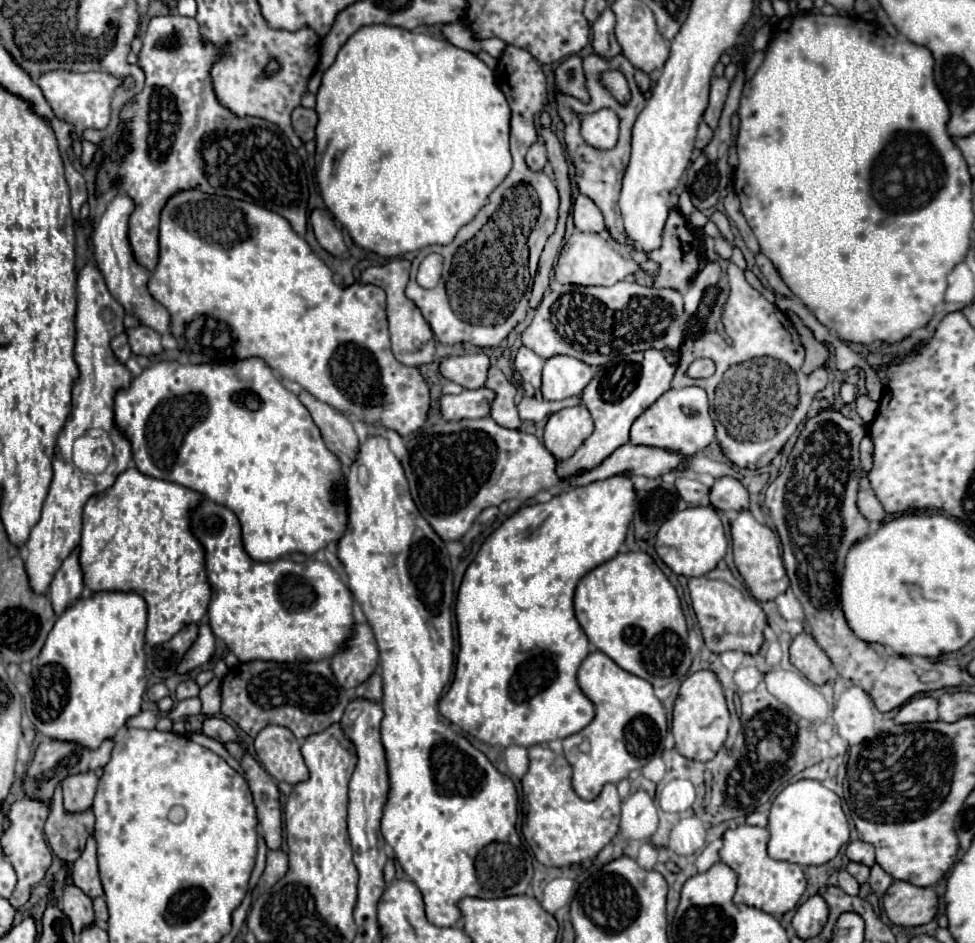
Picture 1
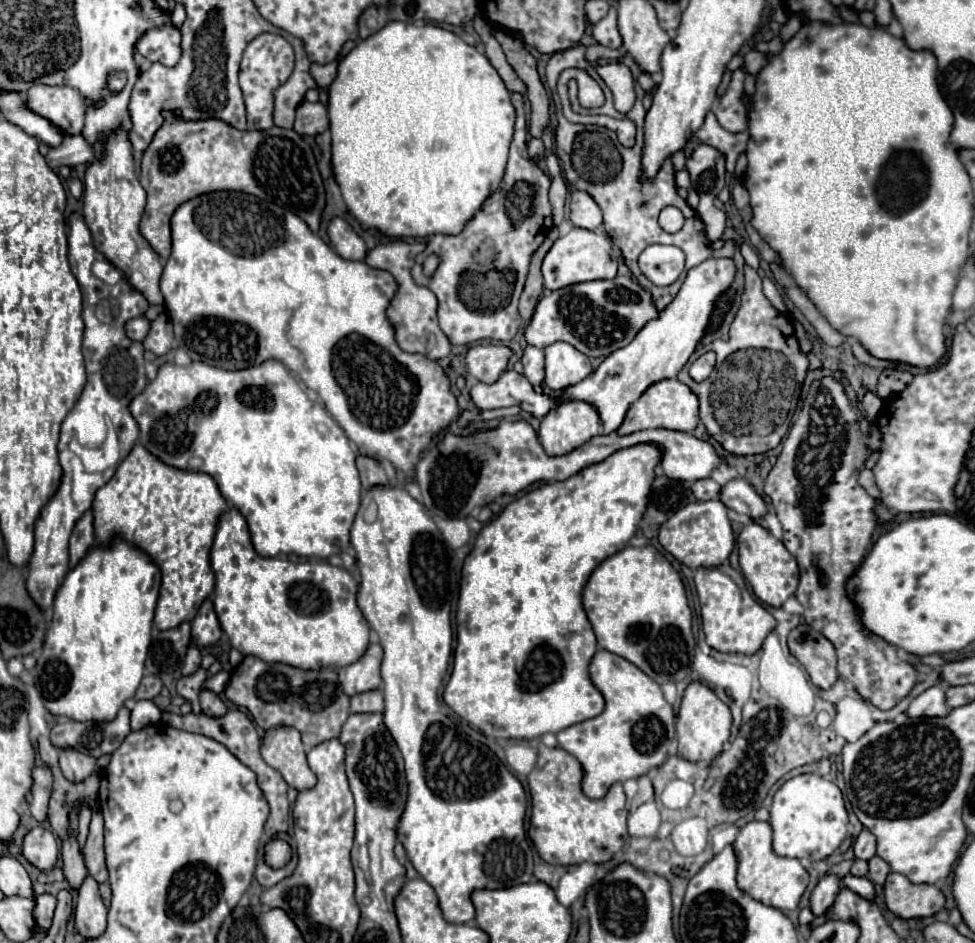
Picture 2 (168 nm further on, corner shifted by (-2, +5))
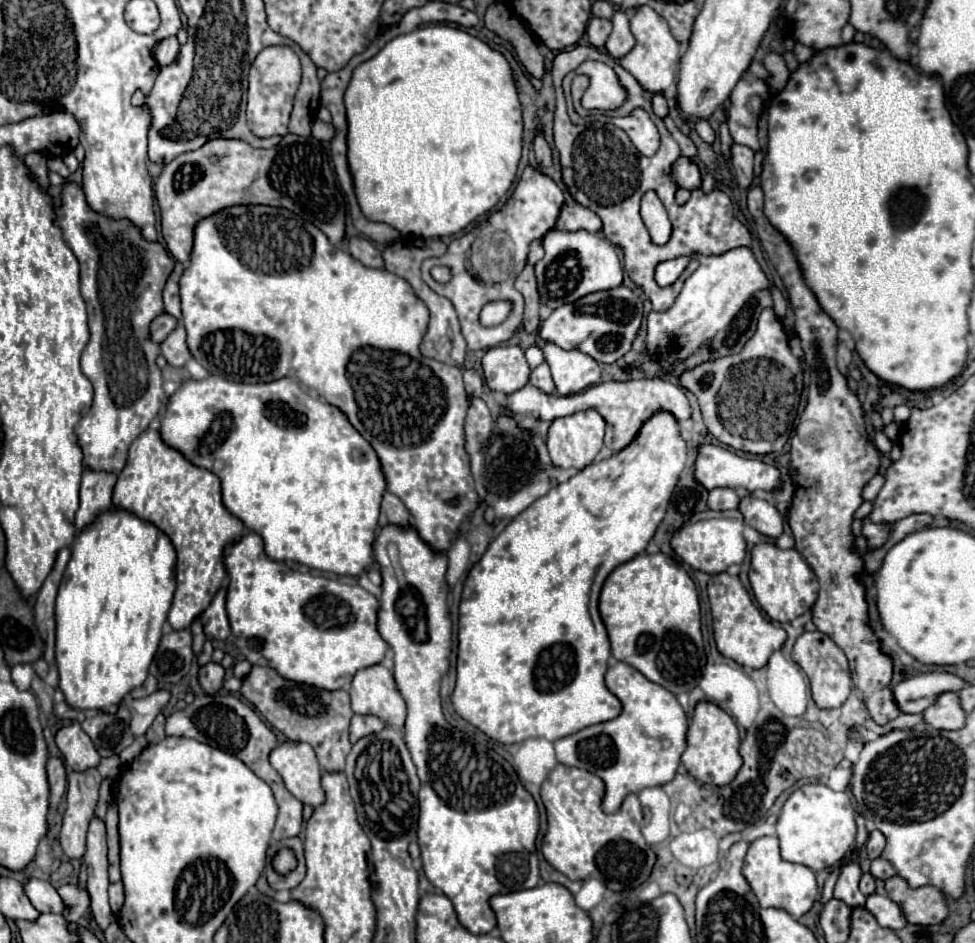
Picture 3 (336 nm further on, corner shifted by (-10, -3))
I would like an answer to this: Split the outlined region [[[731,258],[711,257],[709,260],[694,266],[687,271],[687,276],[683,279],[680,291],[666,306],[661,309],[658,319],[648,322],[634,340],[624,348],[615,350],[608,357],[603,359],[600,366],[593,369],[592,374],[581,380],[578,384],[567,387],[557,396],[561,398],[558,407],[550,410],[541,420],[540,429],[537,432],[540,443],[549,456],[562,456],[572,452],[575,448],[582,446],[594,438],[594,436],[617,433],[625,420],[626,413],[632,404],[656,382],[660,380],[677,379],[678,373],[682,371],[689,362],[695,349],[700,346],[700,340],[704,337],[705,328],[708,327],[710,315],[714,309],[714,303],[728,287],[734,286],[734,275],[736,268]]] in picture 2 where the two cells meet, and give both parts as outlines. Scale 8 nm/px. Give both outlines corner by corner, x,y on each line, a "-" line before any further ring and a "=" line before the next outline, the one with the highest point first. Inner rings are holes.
711,257
687,271
680,291
666,308
661,309
659,318
648,322
630,344
603,359
586,379
559,392
561,403
579,400
591,404
599,414
601,435
617,433
632,404
652,384
677,379
682,367
687,365
704,337
714,303
728,287
734,286
734,263
731,258
=
571,400
560,403
558,407
550,410
541,420
540,429
537,432
540,443
549,456
562,456
572,452
575,448
582,446
594,438
601,435
601,423
599,414
591,404
579,400

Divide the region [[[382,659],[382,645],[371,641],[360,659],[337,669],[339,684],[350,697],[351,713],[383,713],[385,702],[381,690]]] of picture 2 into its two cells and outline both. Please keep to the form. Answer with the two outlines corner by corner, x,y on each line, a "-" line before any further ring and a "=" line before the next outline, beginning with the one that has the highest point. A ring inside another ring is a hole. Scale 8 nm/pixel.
371,641
364,655
353,664
337,669
339,684
343,692
351,697
362,692
377,690
383,687
381,663
383,659
382,645
=
381,689
362,692
350,697
351,713
383,713
384,707
385,702

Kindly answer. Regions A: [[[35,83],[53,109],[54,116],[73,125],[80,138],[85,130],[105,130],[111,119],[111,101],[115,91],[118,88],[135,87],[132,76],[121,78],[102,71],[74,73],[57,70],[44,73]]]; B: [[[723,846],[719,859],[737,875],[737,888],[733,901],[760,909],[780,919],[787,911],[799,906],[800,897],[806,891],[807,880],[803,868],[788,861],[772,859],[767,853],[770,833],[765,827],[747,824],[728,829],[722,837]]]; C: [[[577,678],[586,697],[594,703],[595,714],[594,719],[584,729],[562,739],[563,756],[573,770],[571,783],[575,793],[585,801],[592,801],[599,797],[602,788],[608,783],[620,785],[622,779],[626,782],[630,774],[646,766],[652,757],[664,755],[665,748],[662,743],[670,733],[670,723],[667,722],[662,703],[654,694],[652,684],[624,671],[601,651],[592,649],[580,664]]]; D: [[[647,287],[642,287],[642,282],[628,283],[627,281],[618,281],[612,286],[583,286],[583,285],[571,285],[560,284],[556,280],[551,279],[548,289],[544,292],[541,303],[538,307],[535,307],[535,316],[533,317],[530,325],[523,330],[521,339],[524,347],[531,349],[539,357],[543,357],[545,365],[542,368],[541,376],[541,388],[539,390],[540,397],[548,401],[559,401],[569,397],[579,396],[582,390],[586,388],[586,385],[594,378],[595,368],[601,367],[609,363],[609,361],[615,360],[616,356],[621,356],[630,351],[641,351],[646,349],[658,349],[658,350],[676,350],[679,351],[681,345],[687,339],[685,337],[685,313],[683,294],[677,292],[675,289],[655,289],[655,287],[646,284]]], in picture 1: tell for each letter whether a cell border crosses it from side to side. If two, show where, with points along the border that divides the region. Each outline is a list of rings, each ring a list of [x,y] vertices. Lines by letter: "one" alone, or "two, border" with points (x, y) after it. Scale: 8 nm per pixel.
A: one
B: one
C: one
D: two, border (544, 359), (553, 354), (568, 354), (595, 367)

